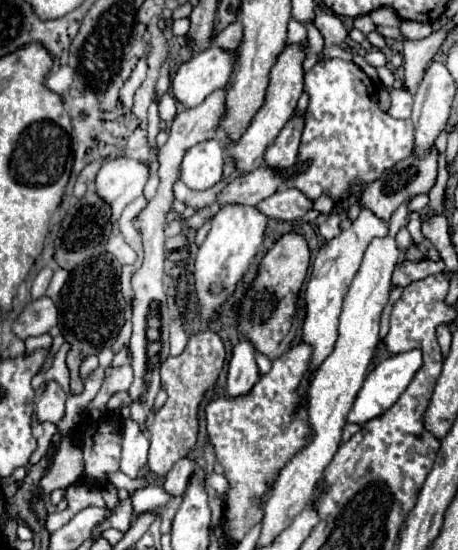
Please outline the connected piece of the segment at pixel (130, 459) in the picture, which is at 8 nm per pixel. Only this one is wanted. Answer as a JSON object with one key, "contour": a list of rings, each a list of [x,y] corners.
{"contour":[[[133,418],[125,420],[123,426],[123,456],[121,456],[121,472],[136,479],[139,471],[148,459],[149,436],[141,430],[139,422]]]}

